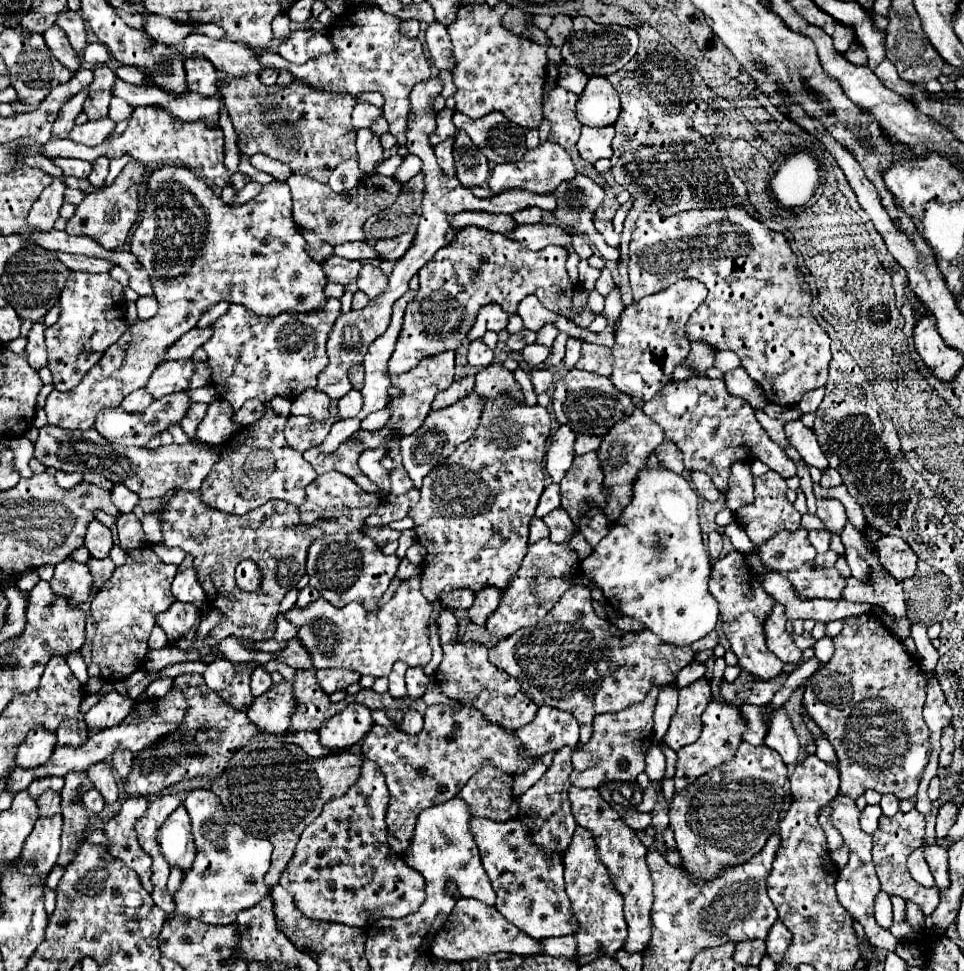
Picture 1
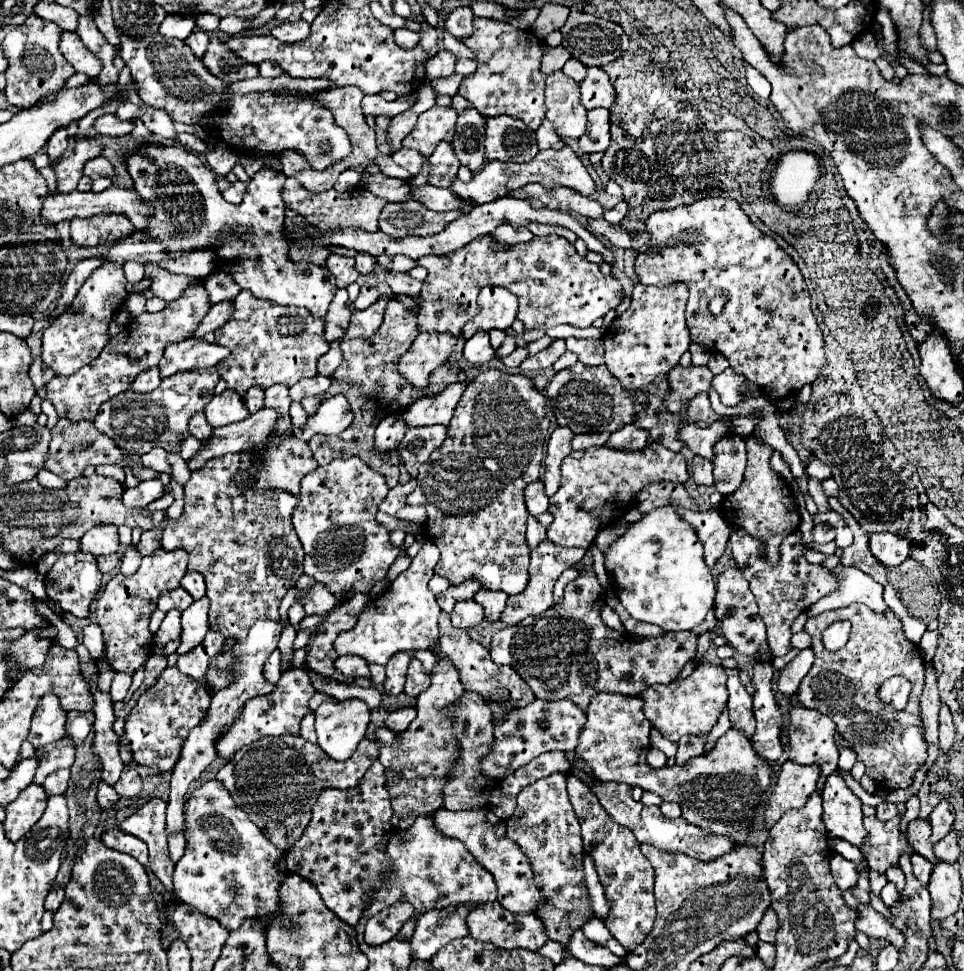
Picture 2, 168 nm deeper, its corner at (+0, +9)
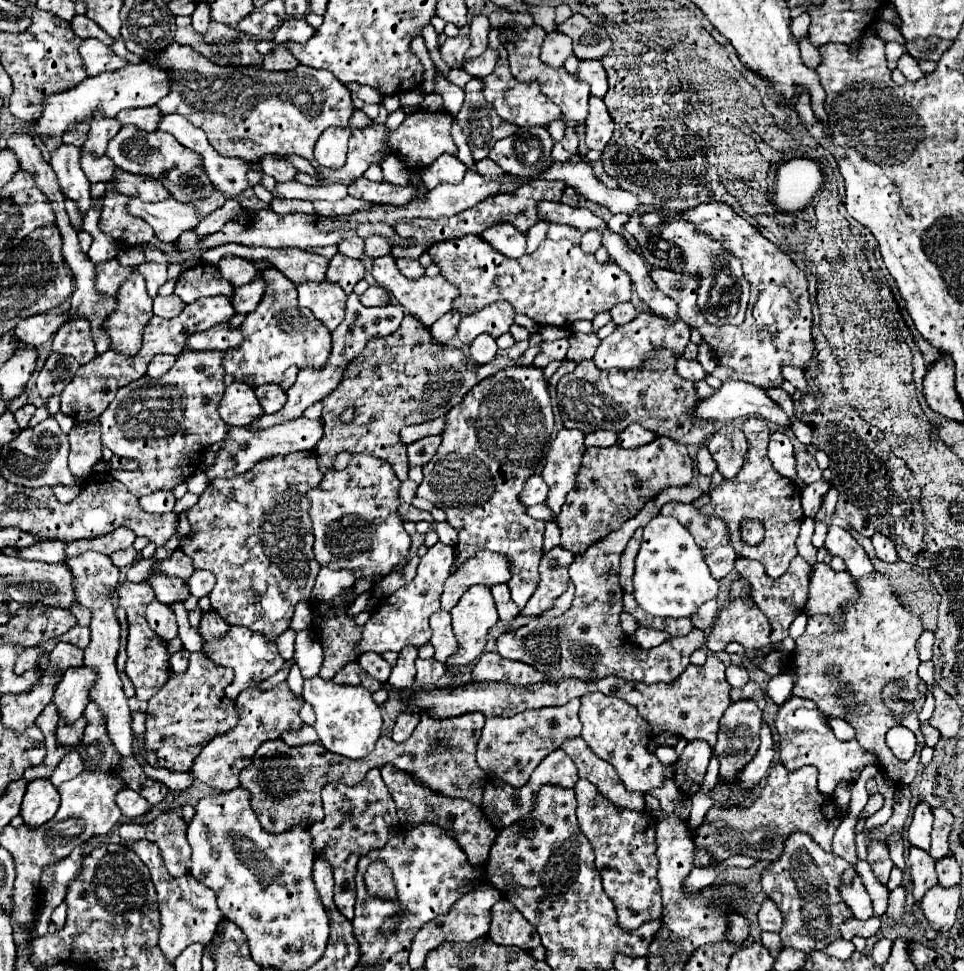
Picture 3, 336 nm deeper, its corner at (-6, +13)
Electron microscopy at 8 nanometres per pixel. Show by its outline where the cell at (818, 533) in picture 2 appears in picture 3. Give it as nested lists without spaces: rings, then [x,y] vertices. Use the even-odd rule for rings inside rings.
[[[830,526],[828,534],[826,534],[826,542],[824,546],[828,548],[828,552],[832,556],[842,556],[846,562],[846,570],[854,576],[854,578],[862,578],[870,572],[874,572],[874,566],[870,562],[870,558],[866,556],[864,548],[850,536],[850,532],[846,532],[840,526]]]

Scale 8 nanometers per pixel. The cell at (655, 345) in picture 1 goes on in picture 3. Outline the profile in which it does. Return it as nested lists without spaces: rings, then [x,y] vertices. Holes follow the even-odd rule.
[[[640,312],[632,322],[616,326],[616,330],[600,342],[598,352],[594,354],[594,362],[600,370],[634,370],[642,368],[648,354],[654,350],[672,350],[676,356],[684,354],[686,344],[690,342],[690,326],[682,320],[676,320],[676,324],[670,324],[670,320],[662,320],[662,316],[654,316],[652,312]]]

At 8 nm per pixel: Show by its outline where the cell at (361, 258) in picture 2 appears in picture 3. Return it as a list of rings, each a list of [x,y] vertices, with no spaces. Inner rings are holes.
[[[358,236],[346,238],[338,244],[338,252],[342,252],[344,256],[350,256],[350,258],[356,258],[356,260],[364,260],[362,248],[364,248],[364,240],[358,238]]]

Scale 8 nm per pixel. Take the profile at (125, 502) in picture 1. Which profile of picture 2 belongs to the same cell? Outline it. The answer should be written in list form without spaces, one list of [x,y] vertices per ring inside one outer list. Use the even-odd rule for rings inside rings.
[[[152,478],[140,482],[136,488],[126,488],[122,500],[128,508],[146,508],[150,502],[162,496],[164,496],[164,484],[158,478]]]

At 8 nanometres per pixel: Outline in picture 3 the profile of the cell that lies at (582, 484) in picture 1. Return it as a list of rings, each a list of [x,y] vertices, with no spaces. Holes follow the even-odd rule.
[[[658,436],[650,444],[632,450],[626,450],[618,444],[610,448],[586,448],[576,476],[576,486],[572,492],[568,492],[566,502],[556,518],[556,524],[562,532],[560,546],[574,554],[582,554],[590,544],[622,528],[622,524],[636,516],[662,488],[688,486],[692,476],[694,462],[686,446],[666,436]]]

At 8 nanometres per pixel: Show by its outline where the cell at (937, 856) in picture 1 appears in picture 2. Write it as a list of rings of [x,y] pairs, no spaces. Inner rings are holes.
[[[916,818],[908,824],[908,842],[912,844],[914,852],[924,856],[926,860],[930,860],[932,864],[936,864],[936,856],[932,850],[932,844],[928,844],[928,836],[930,836],[930,822]]]

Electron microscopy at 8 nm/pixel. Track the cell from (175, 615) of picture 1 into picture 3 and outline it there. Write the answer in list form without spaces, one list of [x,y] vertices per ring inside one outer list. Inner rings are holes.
[[[156,574],[150,578],[150,584],[156,592],[156,600],[160,600],[162,604],[174,604],[174,602],[182,602],[186,598],[190,598],[190,590],[186,588],[186,580],[182,578],[170,578],[164,574]]]

